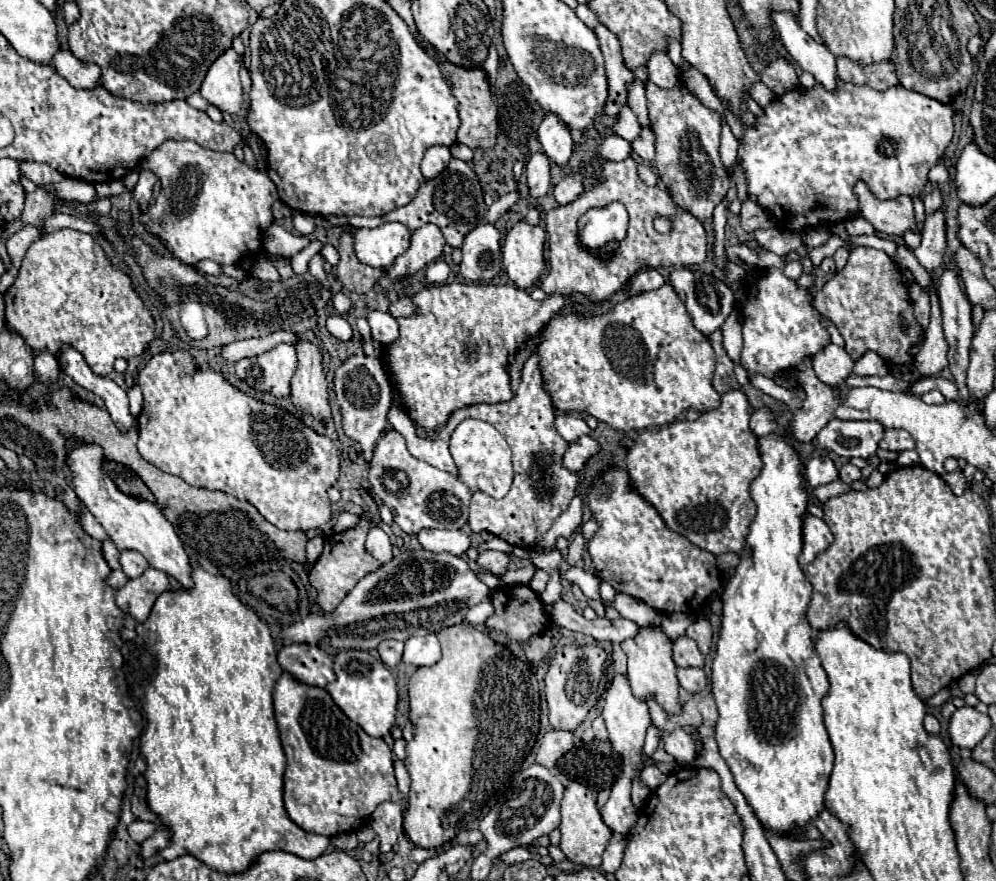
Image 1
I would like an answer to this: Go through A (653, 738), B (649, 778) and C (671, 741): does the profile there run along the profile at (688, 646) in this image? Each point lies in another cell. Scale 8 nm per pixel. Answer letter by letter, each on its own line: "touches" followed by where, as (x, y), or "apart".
A: apart
B: apart
C: apart

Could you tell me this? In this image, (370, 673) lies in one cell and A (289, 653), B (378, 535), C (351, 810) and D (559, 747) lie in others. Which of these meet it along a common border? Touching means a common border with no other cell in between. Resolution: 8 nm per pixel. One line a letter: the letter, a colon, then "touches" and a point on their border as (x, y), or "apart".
A: touches (333, 671)
B: apart
C: touches (349, 717)
D: apart

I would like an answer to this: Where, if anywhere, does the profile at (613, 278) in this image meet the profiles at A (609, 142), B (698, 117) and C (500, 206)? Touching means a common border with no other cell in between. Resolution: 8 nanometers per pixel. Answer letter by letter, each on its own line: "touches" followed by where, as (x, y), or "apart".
A: touches (619, 160)
B: touches (682, 209)
C: apart

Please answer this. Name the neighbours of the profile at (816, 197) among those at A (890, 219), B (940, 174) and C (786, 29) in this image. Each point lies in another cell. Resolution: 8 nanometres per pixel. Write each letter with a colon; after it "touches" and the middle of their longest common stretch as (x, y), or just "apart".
A: touches (873, 193)
B: touches (929, 170)
C: touches (828, 89)

